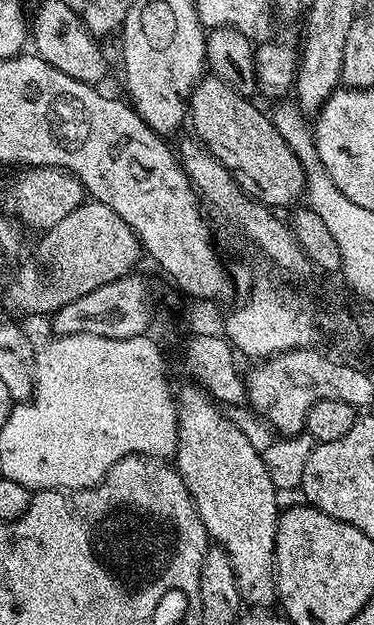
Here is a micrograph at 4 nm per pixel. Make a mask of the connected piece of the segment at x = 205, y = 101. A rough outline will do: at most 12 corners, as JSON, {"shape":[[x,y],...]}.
{"shape":[[208,74],[194,138],[256,203],[294,208],[306,173],[255,101]]}

